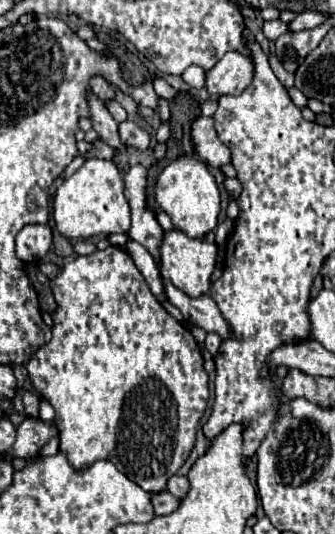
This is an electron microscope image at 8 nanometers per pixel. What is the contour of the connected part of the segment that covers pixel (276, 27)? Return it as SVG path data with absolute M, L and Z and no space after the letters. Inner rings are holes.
M280 19L278 21L266 21L264 23L264 35L270 39L270 41L274 41L274 39L278 39L282 33L286 33L288 31L288 23L282 23Z

